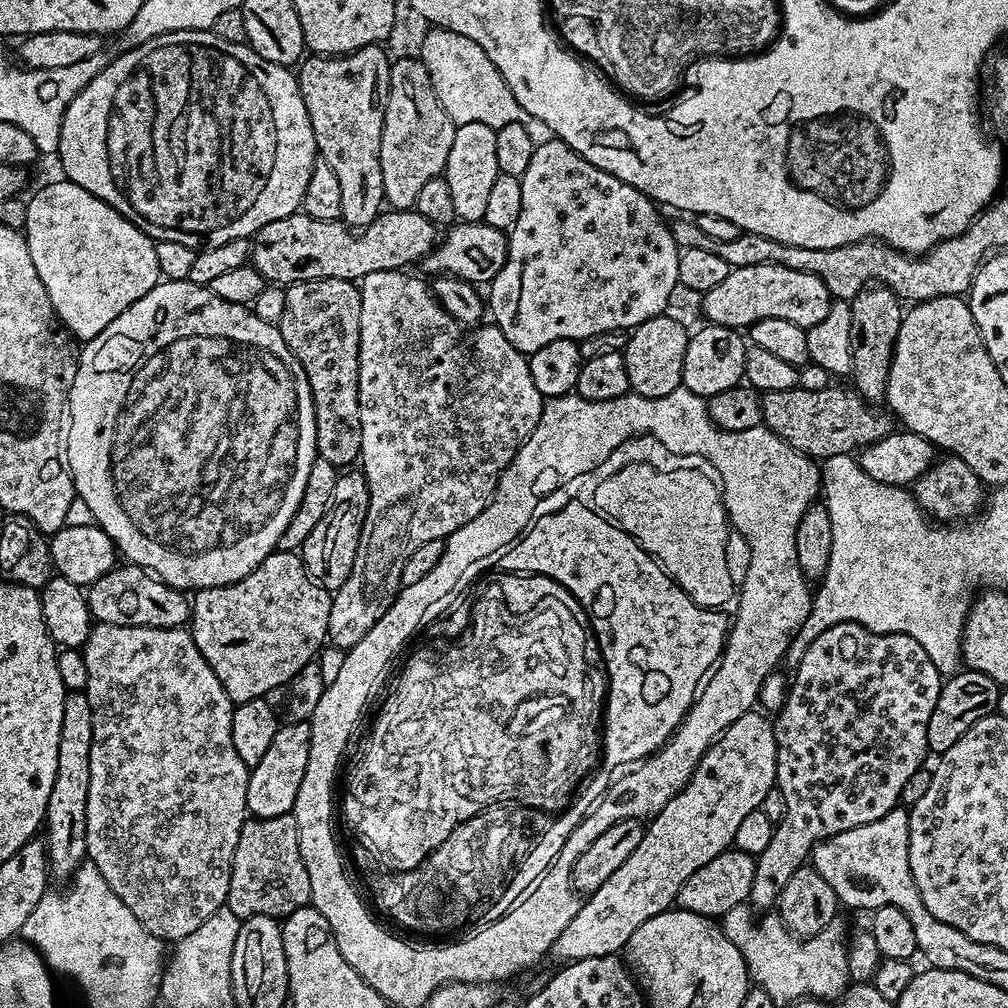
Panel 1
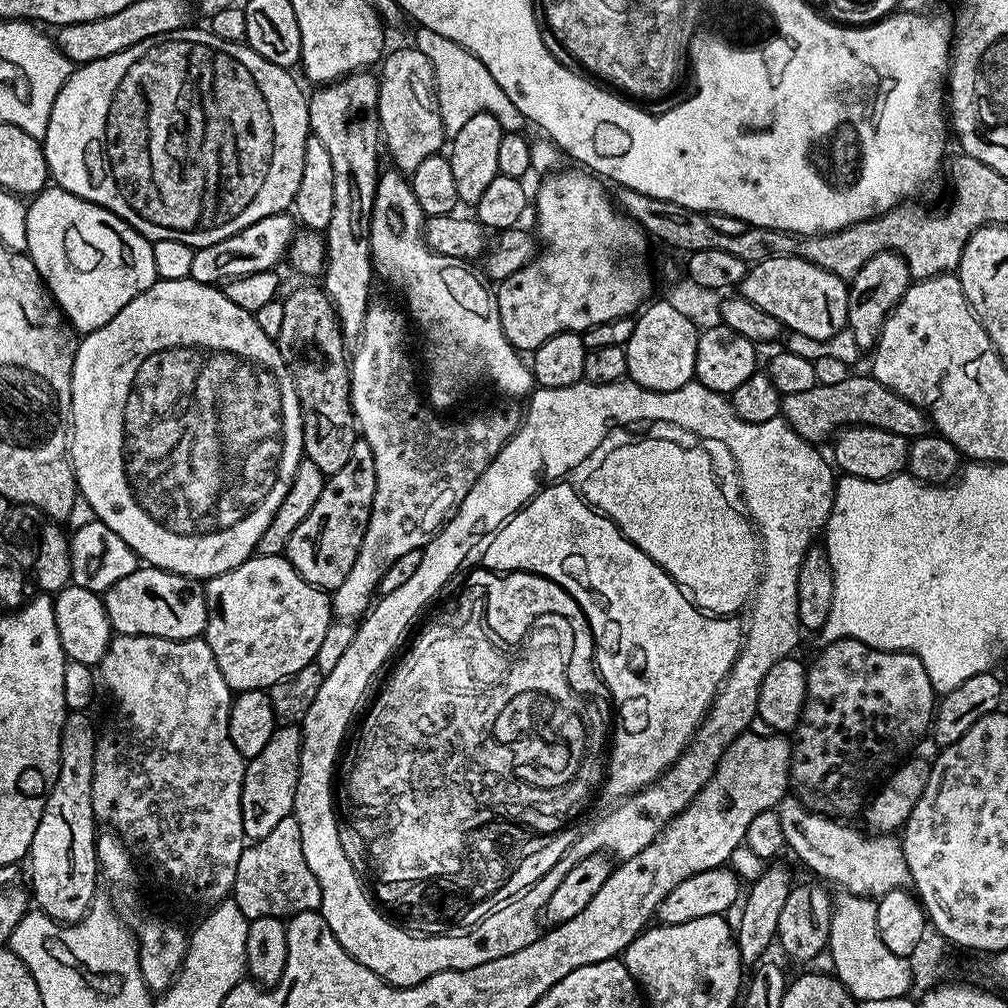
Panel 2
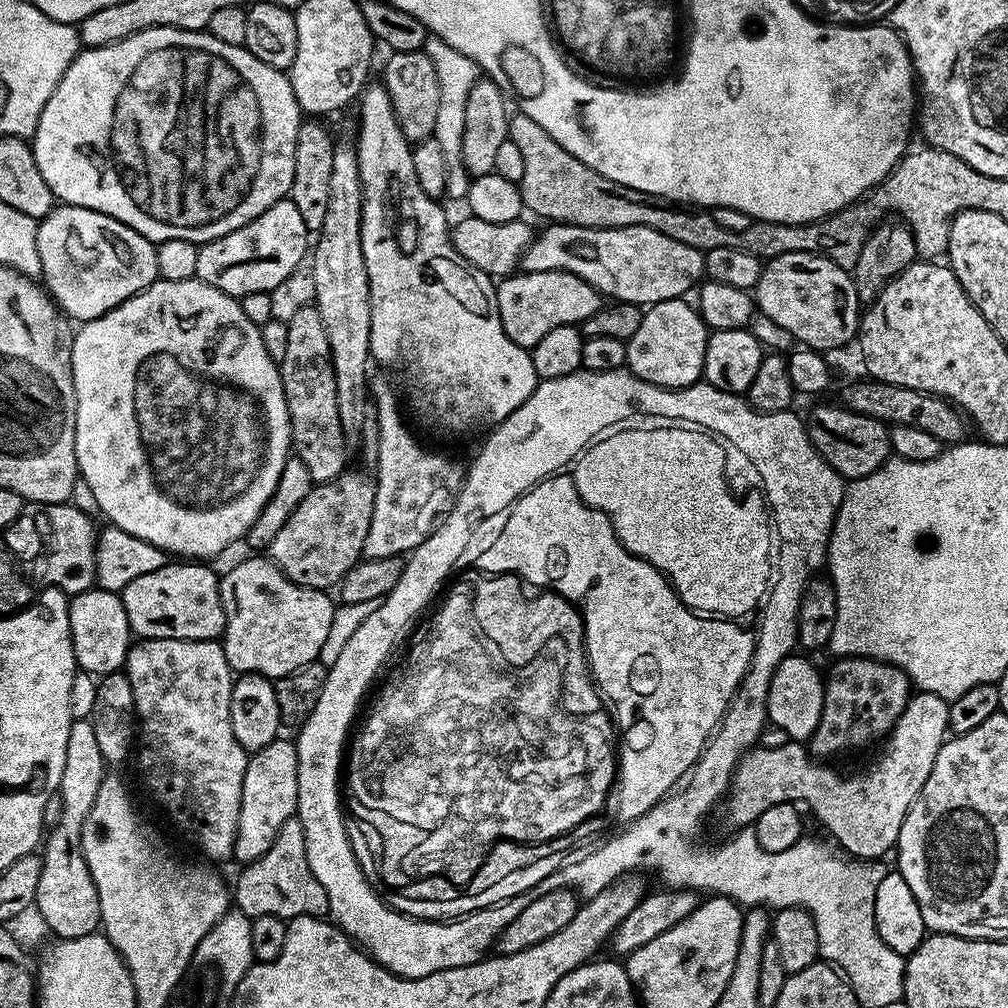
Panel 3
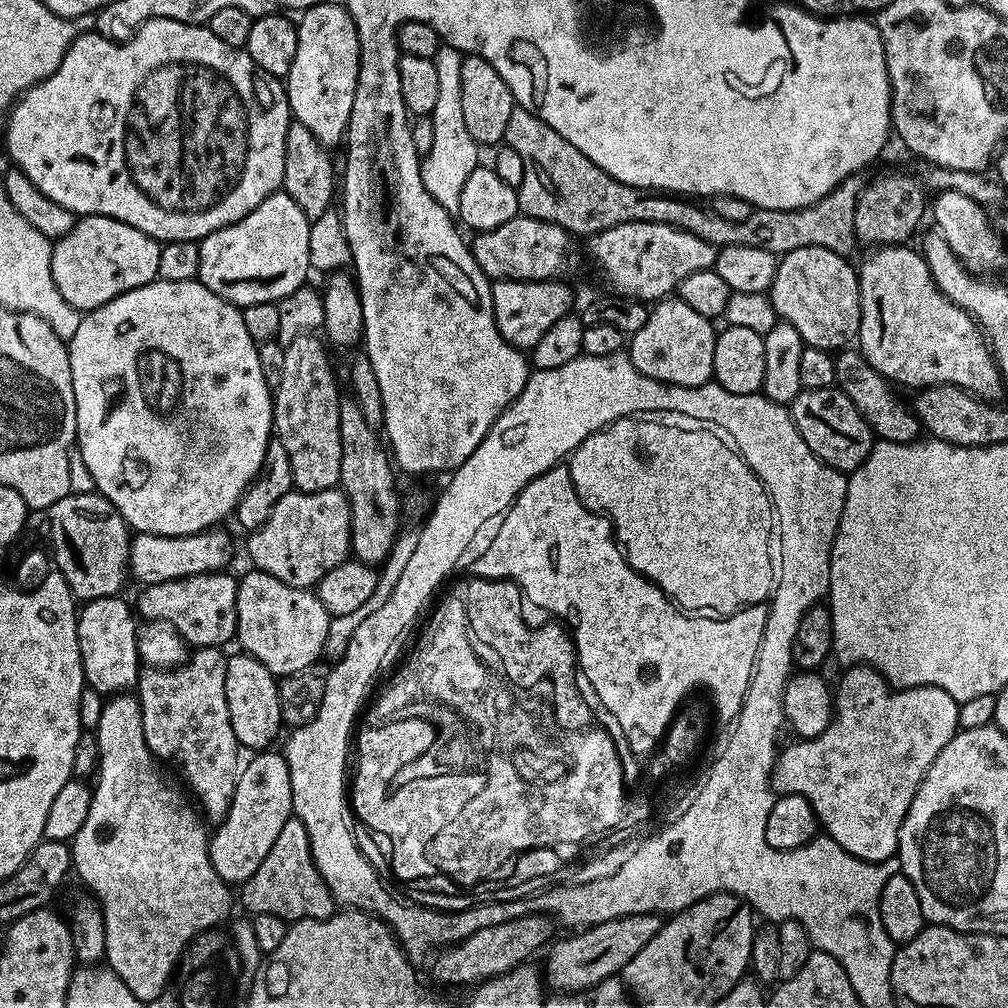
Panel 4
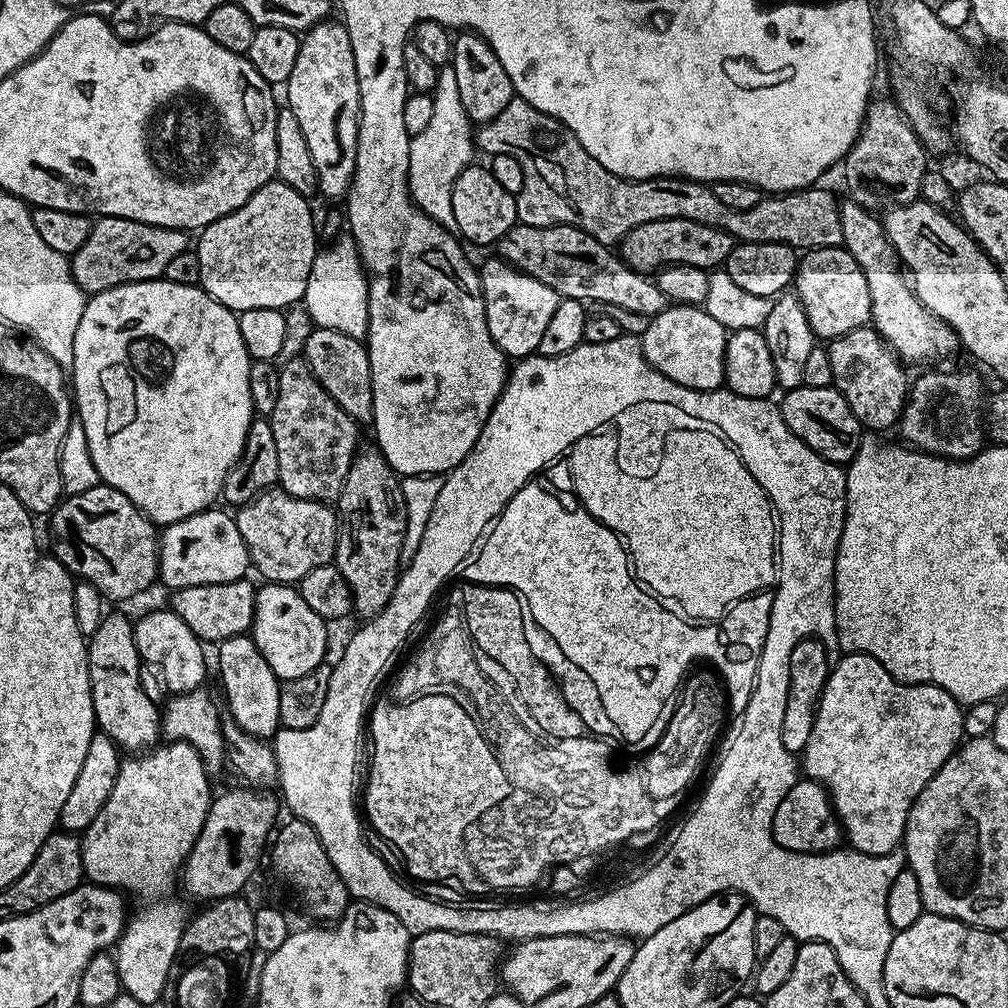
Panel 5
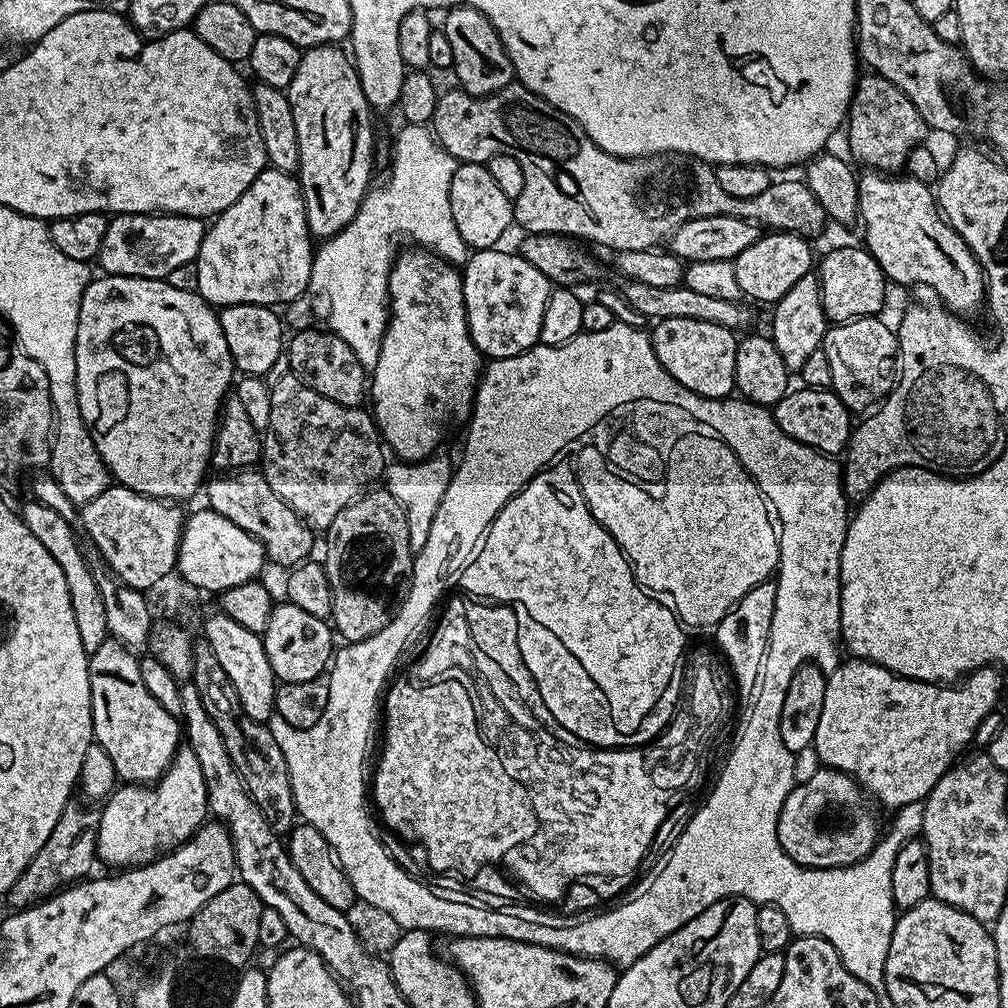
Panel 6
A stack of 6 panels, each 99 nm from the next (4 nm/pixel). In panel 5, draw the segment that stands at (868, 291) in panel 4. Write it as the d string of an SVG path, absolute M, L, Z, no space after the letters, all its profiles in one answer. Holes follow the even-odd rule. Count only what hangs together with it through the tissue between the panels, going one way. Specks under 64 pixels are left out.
M848 198L840 205L842 218L842 245L858 262L862 274L866 274L866 286L870 286L871 327L900 357L901 361L912 364L932 364L944 360L960 348L956 332L942 318L930 314L913 294L909 277L902 271L896 252L884 233L883 223L875 220L873 213ZM901 272L901 273L900 273ZM909 360L909 361L908 361Z

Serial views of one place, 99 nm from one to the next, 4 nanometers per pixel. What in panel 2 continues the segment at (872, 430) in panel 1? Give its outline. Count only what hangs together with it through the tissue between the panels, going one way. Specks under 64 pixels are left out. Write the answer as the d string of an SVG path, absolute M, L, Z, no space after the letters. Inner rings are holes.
M871 374L848 376L833 384L817 382L810 390L802 390L802 394L785 396L780 402L780 416L803 440L813 442L827 441L841 428L850 428L854 424L890 430L890 434L904 436L910 442L930 432L930 421L921 408L882 386L882 382L875 380Z

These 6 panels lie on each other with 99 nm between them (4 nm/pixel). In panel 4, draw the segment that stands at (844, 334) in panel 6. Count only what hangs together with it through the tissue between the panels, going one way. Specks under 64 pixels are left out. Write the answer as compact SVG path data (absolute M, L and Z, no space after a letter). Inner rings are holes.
M840 350L835 353L836 358L836 384L854 402L858 414L866 418L866 422L872 428L873 437L886 442L902 442L910 444L914 440L921 439L922 429L920 421L916 419L913 409L908 408L892 393L893 385L866 362L859 350Z

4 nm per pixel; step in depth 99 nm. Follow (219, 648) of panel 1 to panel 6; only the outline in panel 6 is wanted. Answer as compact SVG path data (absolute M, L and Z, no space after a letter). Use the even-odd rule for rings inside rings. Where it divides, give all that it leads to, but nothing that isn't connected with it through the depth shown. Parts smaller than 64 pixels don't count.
M287 602L277 603L270 614L270 622L262 633L266 658L274 670L277 681L310 682L310 678L321 675L329 667L334 656L334 632L328 620L314 618L306 610Z

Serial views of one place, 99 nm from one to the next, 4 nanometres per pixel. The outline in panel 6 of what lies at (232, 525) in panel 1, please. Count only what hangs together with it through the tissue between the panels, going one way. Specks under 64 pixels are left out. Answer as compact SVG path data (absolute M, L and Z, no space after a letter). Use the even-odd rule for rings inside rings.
M100 274L86 286L80 299L78 310L78 330L76 331L76 389L82 410L84 425L92 436L98 454L103 458L109 473L117 485L141 492L143 496L153 496L159 500L185 502L196 491L201 491L205 483L204 471L209 471L212 446L216 439L216 425L226 397L234 384L234 365L230 346L226 346L226 334L222 334L217 309L201 298L199 292L174 290L167 279L151 280L137 276L109 276Z

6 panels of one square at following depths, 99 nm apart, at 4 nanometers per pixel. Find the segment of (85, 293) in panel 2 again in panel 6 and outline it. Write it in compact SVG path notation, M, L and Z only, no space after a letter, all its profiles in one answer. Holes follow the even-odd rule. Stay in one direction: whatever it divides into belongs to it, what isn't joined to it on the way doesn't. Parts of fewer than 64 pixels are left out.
M121 212L108 221L98 264L104 267L101 269L109 276L162 280L168 277L170 270L195 261L205 231L205 221L198 216Z

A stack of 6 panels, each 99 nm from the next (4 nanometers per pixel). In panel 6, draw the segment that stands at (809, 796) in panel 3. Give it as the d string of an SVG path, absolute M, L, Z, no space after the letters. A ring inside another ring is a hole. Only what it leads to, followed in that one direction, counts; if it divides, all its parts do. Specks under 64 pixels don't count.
M863 658L845 659L840 667L827 673L826 698L822 702L822 718L818 721L818 734L816 735L814 753L816 752L821 765L836 768L839 772L848 773L869 797L875 798L877 796L888 808L904 808L907 804L916 803L916 805L919 805L921 801L928 797L930 790L934 790L938 778L942 778L942 774L946 774L946 770L952 767L955 761L961 759L962 753L965 751L963 748L975 741L978 724L982 722L982 718L986 718L986 714L997 711L999 704L996 703L1000 700L1000 687L1004 684L1004 680L1000 675L1002 675L1002 672L999 667L989 666L974 670L959 682L953 683L951 686L945 686L943 683L928 684L925 680L907 680L904 676L897 676L889 668L883 668Z

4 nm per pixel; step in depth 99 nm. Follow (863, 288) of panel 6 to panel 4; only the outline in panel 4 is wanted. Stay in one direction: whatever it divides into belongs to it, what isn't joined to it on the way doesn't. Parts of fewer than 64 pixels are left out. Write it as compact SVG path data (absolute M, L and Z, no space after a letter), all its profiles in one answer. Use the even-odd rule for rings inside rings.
M806 246L802 250L790 250L779 257L770 289L772 305L783 323L794 326L809 348L844 350L860 334L860 278L855 267L851 268L849 257L834 254L822 246Z

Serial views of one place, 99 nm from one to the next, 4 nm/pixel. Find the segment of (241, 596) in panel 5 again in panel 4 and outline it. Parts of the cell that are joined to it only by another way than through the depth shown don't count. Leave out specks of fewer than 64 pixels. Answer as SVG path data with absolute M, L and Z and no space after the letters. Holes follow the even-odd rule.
M227 571L194 574L186 578L178 578L170 582L149 584L140 596L138 612L148 622L163 622L177 633L188 646L196 648L220 648L224 644L232 644L236 635L236 585L237 577L228 576Z

